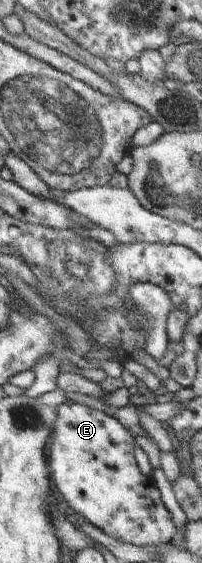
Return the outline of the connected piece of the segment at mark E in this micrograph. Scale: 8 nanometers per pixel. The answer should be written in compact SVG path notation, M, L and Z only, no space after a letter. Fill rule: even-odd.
M64 401L57 407L57 422L54 438L50 439L50 474L53 476L56 492L63 498L70 510L85 522L107 536L134 546L160 545L170 542L175 529L170 513L162 500L152 477L144 476L134 459L133 435L120 426L120 422L106 413L80 403Z

